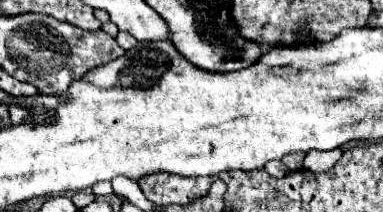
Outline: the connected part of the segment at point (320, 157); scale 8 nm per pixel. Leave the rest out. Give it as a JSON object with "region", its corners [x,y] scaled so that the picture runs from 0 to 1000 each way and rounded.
{"region":[[[877,698],[877,708],[856,708],[856,717],[804,717],[799,726],[799,755],[794,755],[794,792],[804,802],[820,802],[820,811],[841,811],[841,802],[856,802],[867,792],[893,736],[893,698]]]}

